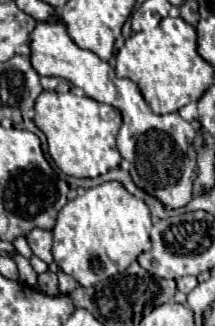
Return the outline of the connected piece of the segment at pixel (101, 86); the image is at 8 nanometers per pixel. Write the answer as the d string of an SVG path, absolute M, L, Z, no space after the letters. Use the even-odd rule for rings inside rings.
M37 22L31 34L31 62L41 76L59 76L81 88L89 98L117 108L123 116L123 126L117 136L121 156L131 162L131 178L145 192L153 194L169 208L181 208L193 196L193 168L197 164L197 150L193 140L197 130L179 114L153 114L145 104L135 82L117 78L115 70L97 58L97 54L79 48L59 22Z

